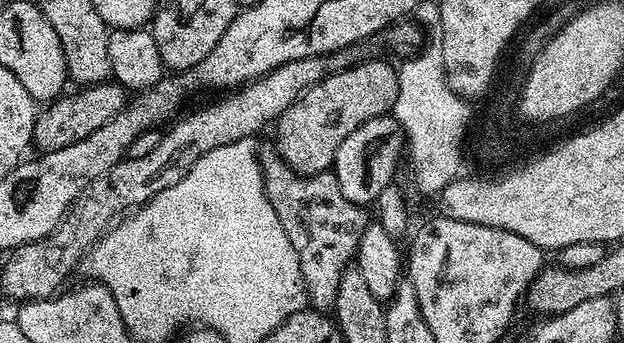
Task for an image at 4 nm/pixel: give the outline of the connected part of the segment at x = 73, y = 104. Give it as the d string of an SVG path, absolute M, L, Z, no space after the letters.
M115 81L95 83L92 87L84 87L77 95L65 93L52 100L37 114L34 121L32 141L37 152L66 149L66 145L74 145L74 141L82 141L82 137L90 137L101 125L106 125L110 117L118 117L128 104L129 92Z

